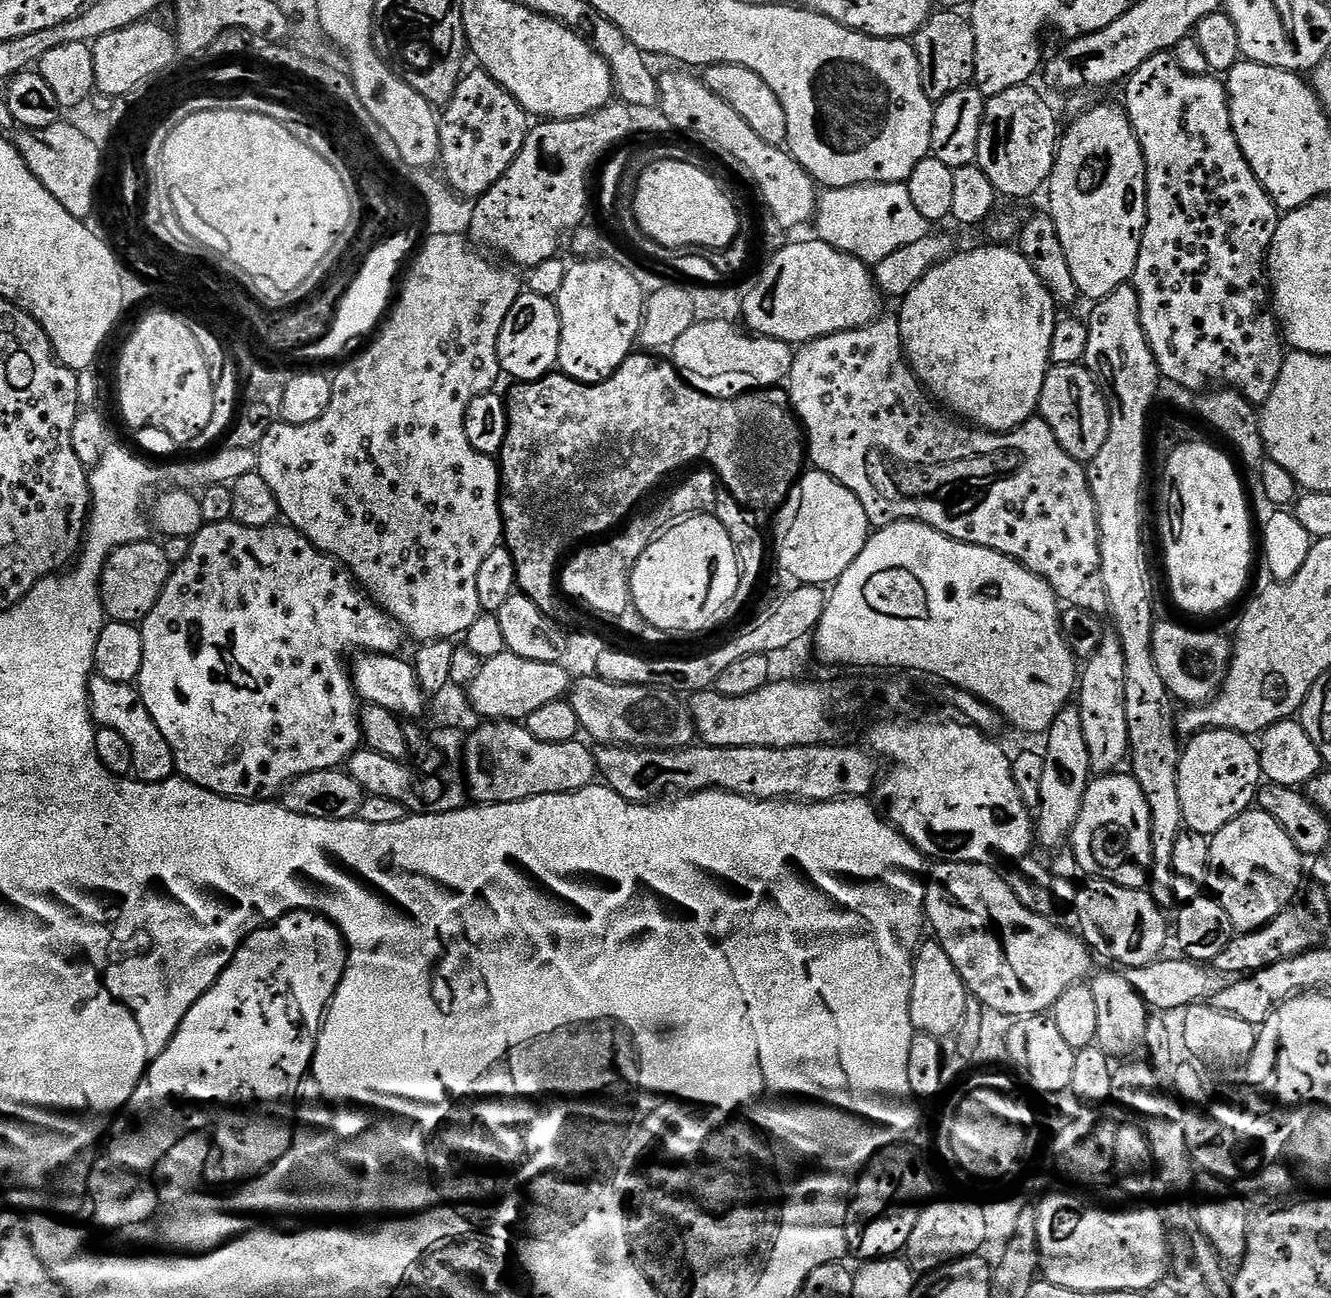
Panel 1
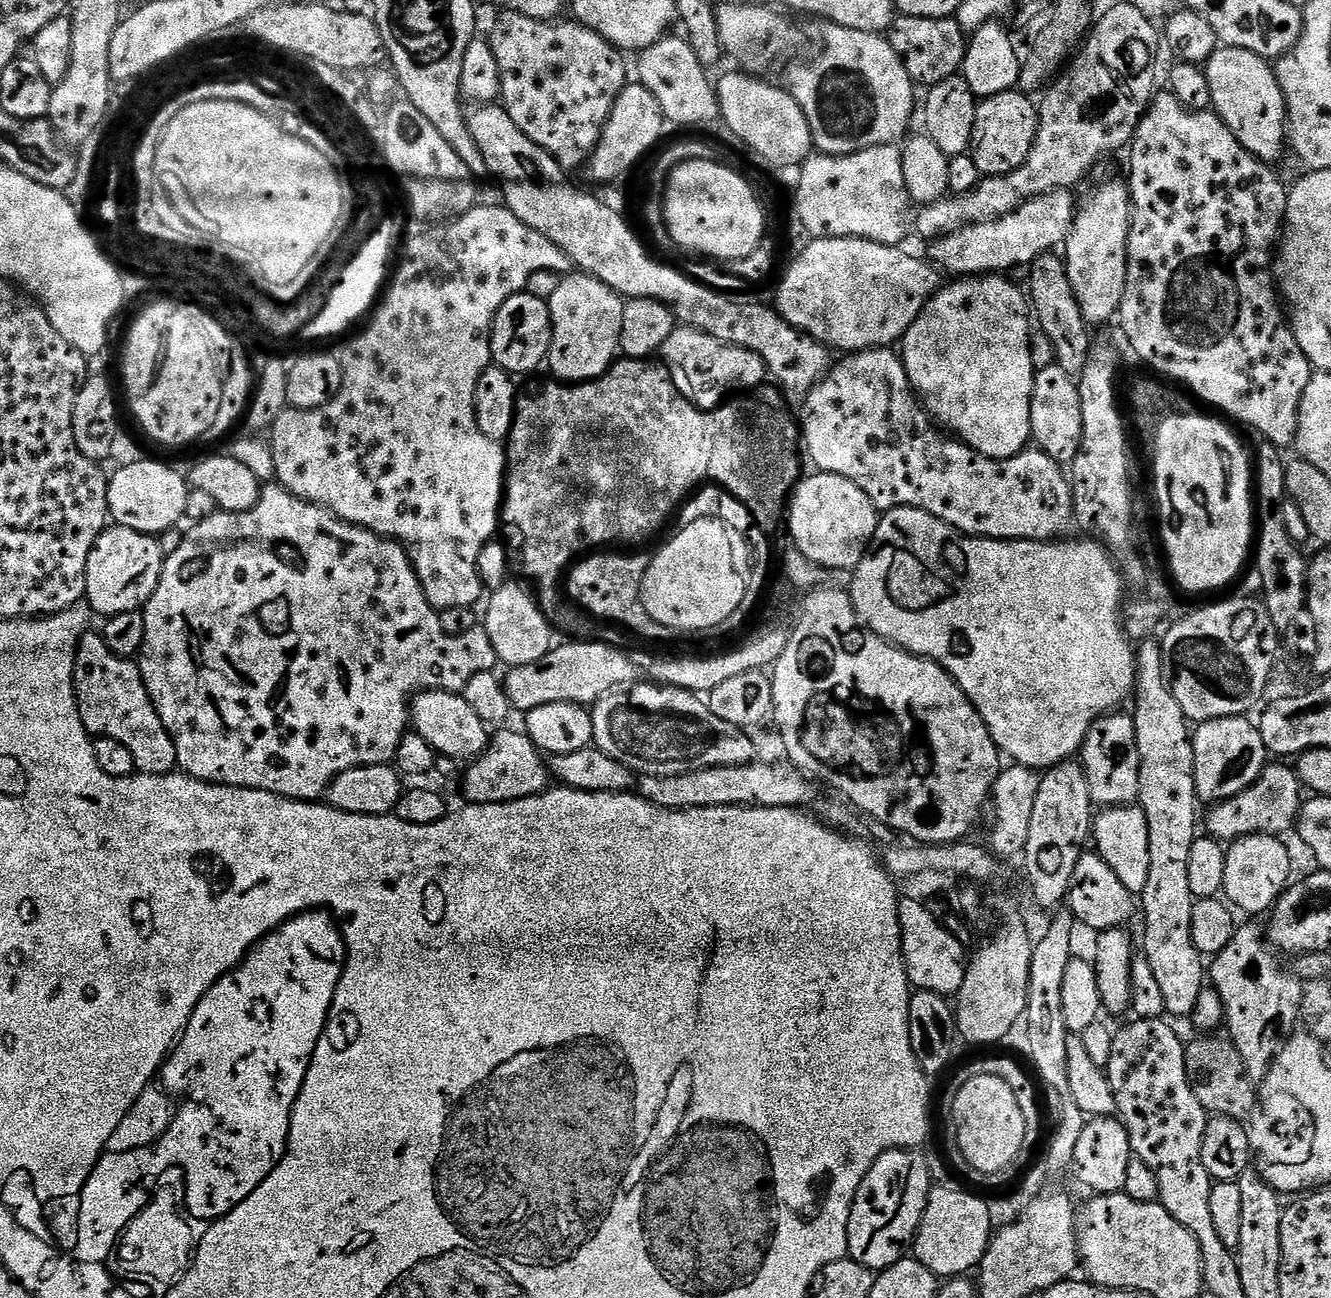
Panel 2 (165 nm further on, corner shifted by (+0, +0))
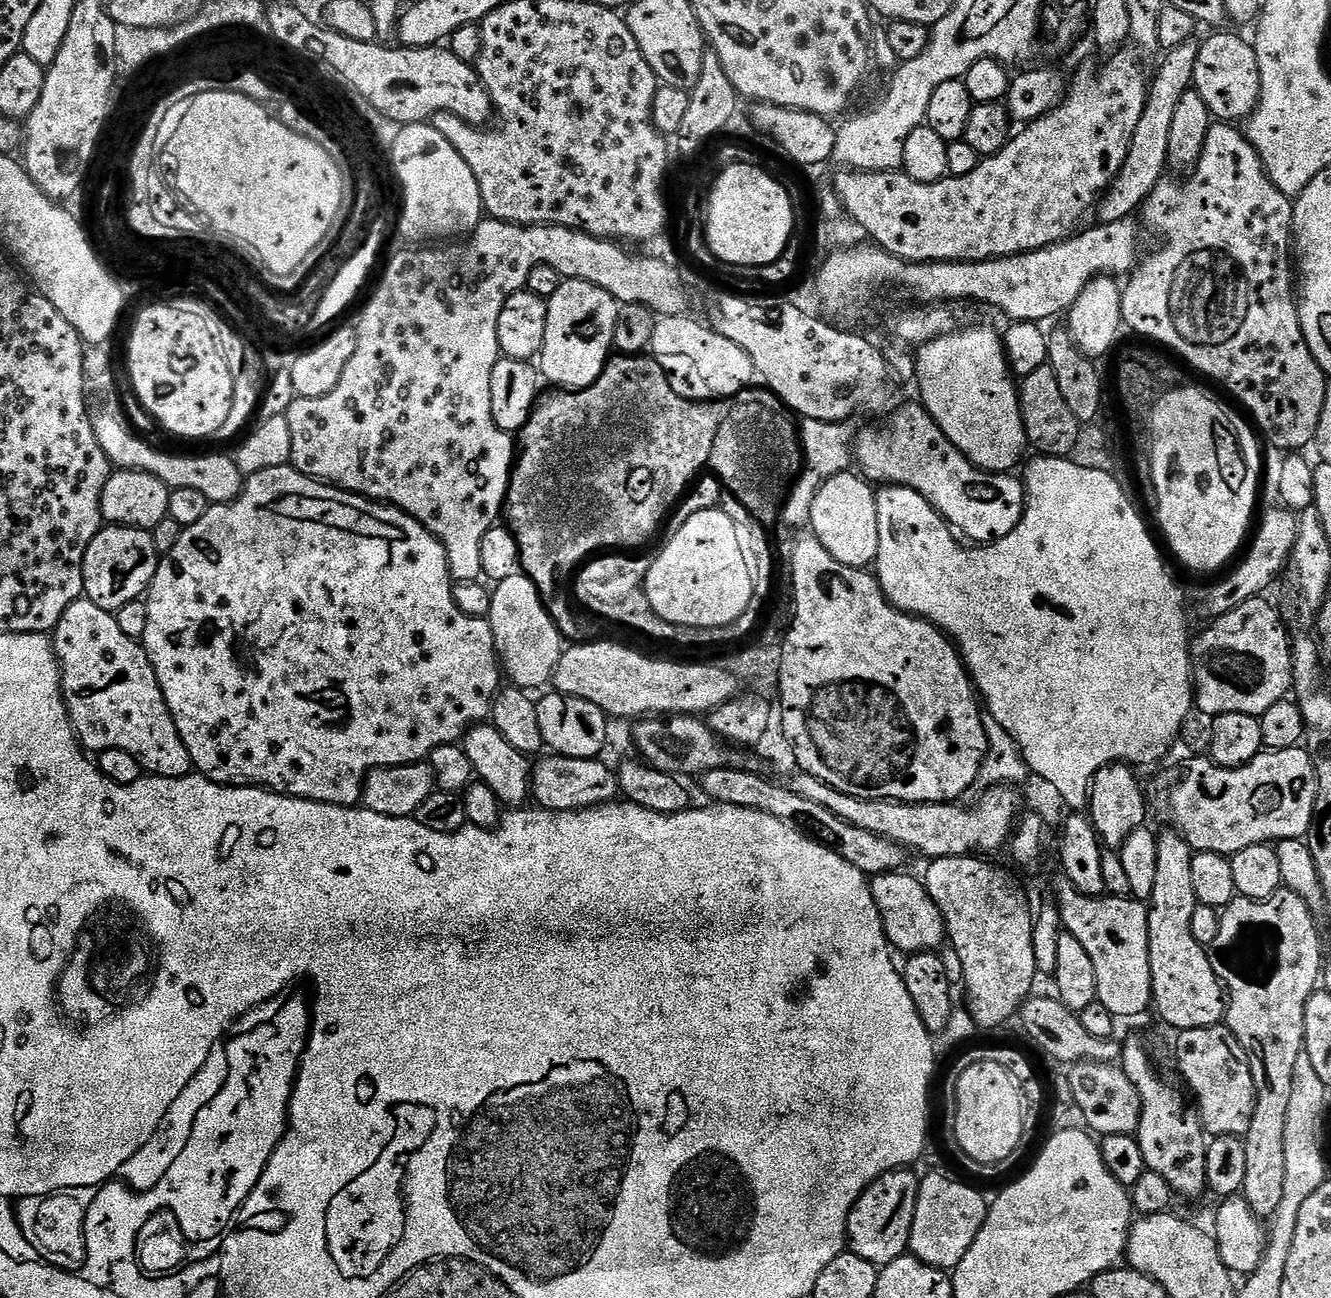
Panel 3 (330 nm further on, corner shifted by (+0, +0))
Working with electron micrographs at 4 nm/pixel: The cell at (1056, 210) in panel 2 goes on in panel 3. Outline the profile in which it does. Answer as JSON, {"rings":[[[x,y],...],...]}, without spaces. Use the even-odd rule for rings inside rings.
{"rings":[[[1190,39],[1182,42],[1182,46],[1174,46],[1163,53],[1164,61],[1161,62],[1156,77],[1151,77],[1148,85],[1148,101],[1142,110],[1142,118],[1138,118],[1134,138],[1130,138],[1130,150],[1126,154],[1126,162],[1099,201],[1099,223],[1109,224],[1129,219],[1133,215],[1132,211],[1135,208],[1137,211],[1143,205],[1144,200],[1154,190],[1154,186],[1165,179],[1170,168],[1168,151],[1170,126],[1174,123],[1174,109],[1177,108],[1182,94],[1192,88],[1194,62],[1198,62],[1199,49],[1200,44],[1195,39]]]}

